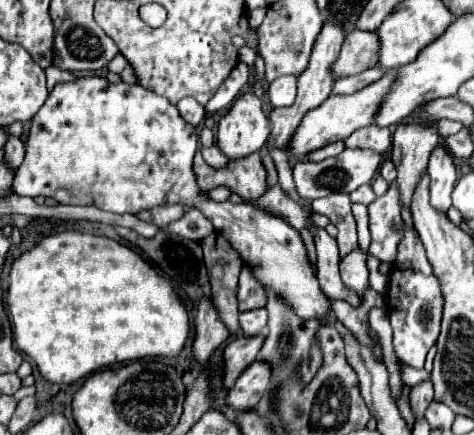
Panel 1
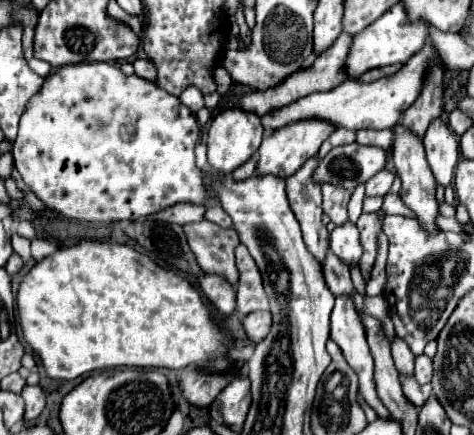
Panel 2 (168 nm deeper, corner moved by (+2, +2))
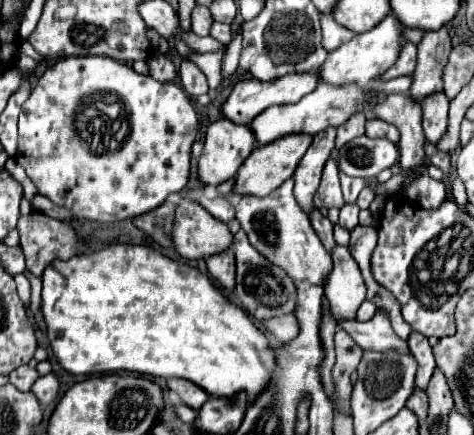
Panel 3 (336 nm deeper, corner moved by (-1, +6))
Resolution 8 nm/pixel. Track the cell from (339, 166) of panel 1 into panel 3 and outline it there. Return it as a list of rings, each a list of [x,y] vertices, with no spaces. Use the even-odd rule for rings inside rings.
[[[355,137],[339,149],[339,171],[349,177],[375,177],[379,171],[397,163],[399,151],[389,139]]]

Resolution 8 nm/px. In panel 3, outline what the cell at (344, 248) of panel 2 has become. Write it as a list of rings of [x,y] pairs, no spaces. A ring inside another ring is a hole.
[[[345,203],[345,207],[341,209],[341,213],[339,213],[339,225],[341,227],[345,227],[347,231],[351,231],[353,227],[357,227],[359,225],[359,221],[357,221],[357,213],[359,213],[359,207],[355,205],[355,203]]]

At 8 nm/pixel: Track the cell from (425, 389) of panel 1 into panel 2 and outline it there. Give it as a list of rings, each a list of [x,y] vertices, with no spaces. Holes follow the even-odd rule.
[[[424,353],[416,357],[416,369],[414,369],[414,375],[416,375],[416,381],[418,381],[420,385],[430,383],[430,379],[432,379],[432,359],[426,357]]]

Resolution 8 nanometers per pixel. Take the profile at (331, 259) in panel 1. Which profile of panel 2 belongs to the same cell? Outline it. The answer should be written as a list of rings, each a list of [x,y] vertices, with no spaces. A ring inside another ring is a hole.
[[[310,157],[292,177],[286,179],[286,193],[290,207],[302,227],[304,243],[308,251],[324,261],[328,249],[328,231],[322,223],[322,193],[320,185],[314,181],[314,169],[318,167],[320,157]]]

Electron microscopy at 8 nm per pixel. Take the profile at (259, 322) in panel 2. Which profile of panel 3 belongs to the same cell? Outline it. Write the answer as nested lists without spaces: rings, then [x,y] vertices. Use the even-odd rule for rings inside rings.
[[[293,315],[273,317],[273,319],[261,321],[261,323],[263,323],[265,331],[269,331],[279,341],[287,341],[287,339],[293,339],[293,335],[297,335],[297,321]]]

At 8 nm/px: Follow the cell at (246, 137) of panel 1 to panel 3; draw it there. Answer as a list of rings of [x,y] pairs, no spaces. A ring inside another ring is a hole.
[[[225,117],[213,121],[205,133],[205,147],[199,157],[199,177],[205,185],[219,185],[231,179],[237,169],[245,163],[245,159],[255,149],[255,133],[249,125],[237,125]]]

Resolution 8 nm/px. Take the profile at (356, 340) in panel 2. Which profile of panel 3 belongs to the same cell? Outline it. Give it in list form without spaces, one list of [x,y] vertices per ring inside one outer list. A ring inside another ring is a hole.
[[[335,247],[331,251],[333,273],[325,285],[325,297],[329,299],[331,317],[341,325],[343,321],[355,321],[357,309],[365,301],[365,283],[357,261],[347,247]]]

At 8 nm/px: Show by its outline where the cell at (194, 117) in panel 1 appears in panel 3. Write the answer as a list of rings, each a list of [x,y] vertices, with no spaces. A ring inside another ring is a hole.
[[[183,61],[183,63],[181,63],[179,77],[181,77],[183,89],[185,89],[191,97],[199,97],[199,95],[205,95],[205,93],[209,91],[205,75],[203,75],[203,73],[199,71],[199,67],[197,67],[195,63],[191,63],[191,61]]]

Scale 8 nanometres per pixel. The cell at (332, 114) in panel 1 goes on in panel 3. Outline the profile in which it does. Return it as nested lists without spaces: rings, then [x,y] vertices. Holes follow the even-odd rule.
[[[289,135],[289,137],[281,137],[279,141],[273,141],[269,145],[261,145],[255,147],[253,153],[247,157],[245,165],[241,165],[239,173],[237,173],[237,187],[235,193],[237,195],[269,195],[273,189],[277,189],[285,179],[289,179],[295,169],[297,163],[301,161],[301,155],[305,155],[305,151],[309,149],[309,145],[313,143],[313,135]]]

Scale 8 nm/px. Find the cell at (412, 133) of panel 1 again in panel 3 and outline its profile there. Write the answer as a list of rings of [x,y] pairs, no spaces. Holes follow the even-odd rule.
[[[445,27],[439,31],[427,31],[417,49],[419,57],[411,75],[413,85],[409,89],[409,97],[421,103],[425,97],[443,91],[443,69],[451,53],[451,37]]]

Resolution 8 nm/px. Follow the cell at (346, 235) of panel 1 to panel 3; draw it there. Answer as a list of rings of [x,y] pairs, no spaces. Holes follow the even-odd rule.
[[[329,159],[325,163],[325,169],[323,169],[323,179],[321,179],[321,187],[317,191],[317,197],[315,197],[315,205],[317,207],[343,207],[345,201],[343,201],[343,195],[341,195],[341,183],[339,183],[339,169],[335,165],[333,159]]]

